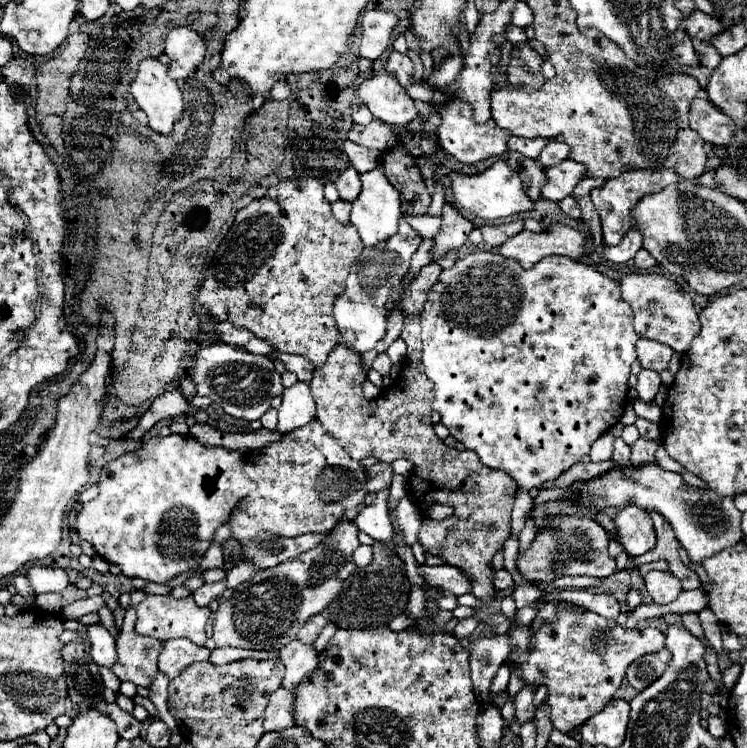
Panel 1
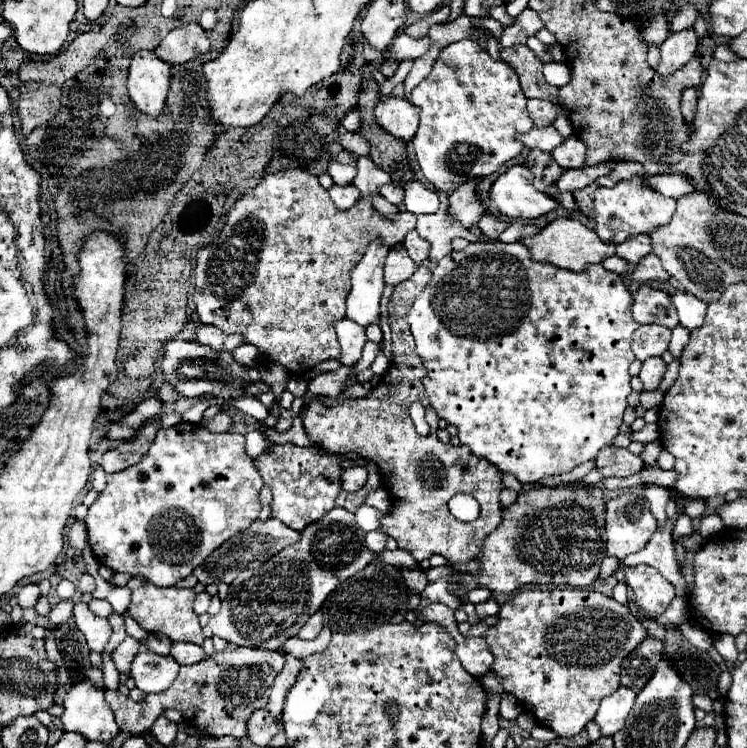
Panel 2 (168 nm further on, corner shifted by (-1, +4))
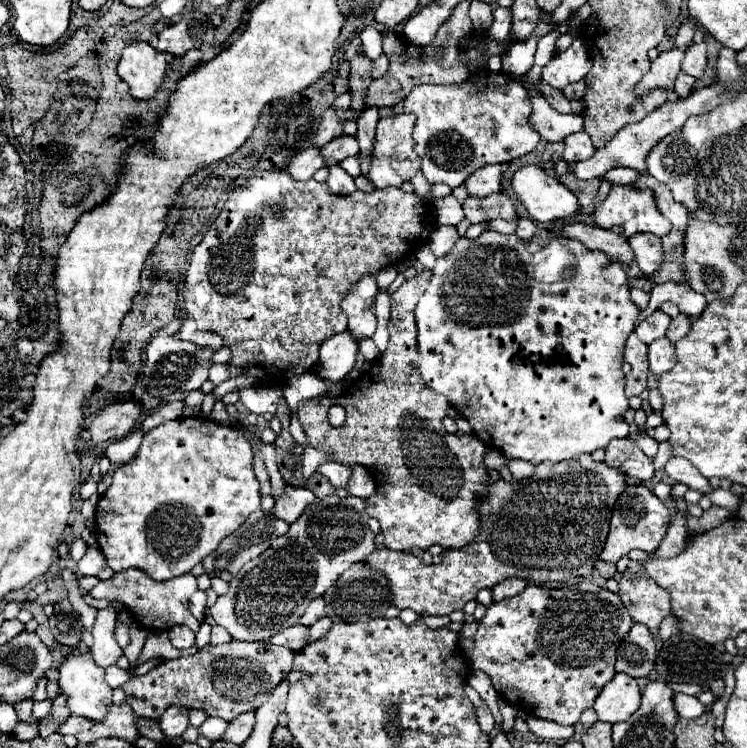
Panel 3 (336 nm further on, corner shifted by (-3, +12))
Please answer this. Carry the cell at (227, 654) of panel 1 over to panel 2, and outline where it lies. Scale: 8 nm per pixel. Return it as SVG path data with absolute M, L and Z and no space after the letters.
M172 642L170 656L174 656L178 664L196 664L206 658L202 646L188 644L188 642Z

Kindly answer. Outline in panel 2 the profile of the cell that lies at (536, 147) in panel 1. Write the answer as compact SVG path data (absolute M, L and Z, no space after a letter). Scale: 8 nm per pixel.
M546 126L546 128L532 128L526 134L518 134L518 140L522 140L526 148L538 148L542 152L552 152L558 144L562 144L564 138L556 132L554 126Z

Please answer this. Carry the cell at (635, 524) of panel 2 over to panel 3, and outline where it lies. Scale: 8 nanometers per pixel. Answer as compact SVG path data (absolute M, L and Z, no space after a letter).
M628 486L624 494L620 494L620 498L616 500L616 508L612 510L610 532L608 532L604 550L600 554L600 560L616 564L622 556L626 556L634 548L654 552L660 546L668 526L670 526L668 508L646 486Z

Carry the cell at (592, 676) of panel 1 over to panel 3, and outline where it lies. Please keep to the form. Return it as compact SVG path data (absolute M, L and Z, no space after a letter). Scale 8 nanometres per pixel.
M590 580L554 590L530 584L524 592L488 606L486 616L478 622L478 630L472 638L474 648L466 656L466 662L470 668L488 674L500 698L522 714L558 724L576 724L580 714L586 708L592 708L600 688L604 688L604 684L608 684L616 674L616 650L630 628L632 618L628 616L620 596L592 584Z

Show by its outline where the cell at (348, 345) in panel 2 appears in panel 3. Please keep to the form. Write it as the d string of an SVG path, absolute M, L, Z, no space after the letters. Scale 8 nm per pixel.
M348 332L328 338L320 346L320 356L314 366L316 376L324 382L340 382L356 366L356 352L358 342L352 340Z

